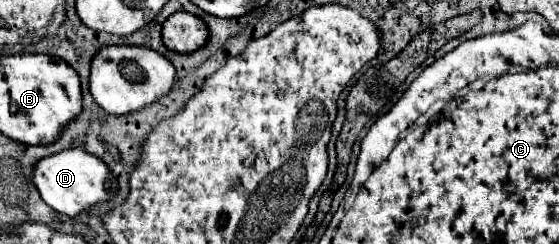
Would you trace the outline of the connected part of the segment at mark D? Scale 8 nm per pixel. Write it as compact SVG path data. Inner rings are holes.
M83 149L59 151L55 155L49 155L41 161L37 161L33 167L33 183L35 183L41 199L49 207L53 207L55 211L69 215L69 217L77 217L87 207L91 207L99 201L107 201L111 197L111 193L115 191L115 179L111 175L111 171L107 169L107 165L99 157L93 157L91 153L87 153Z

